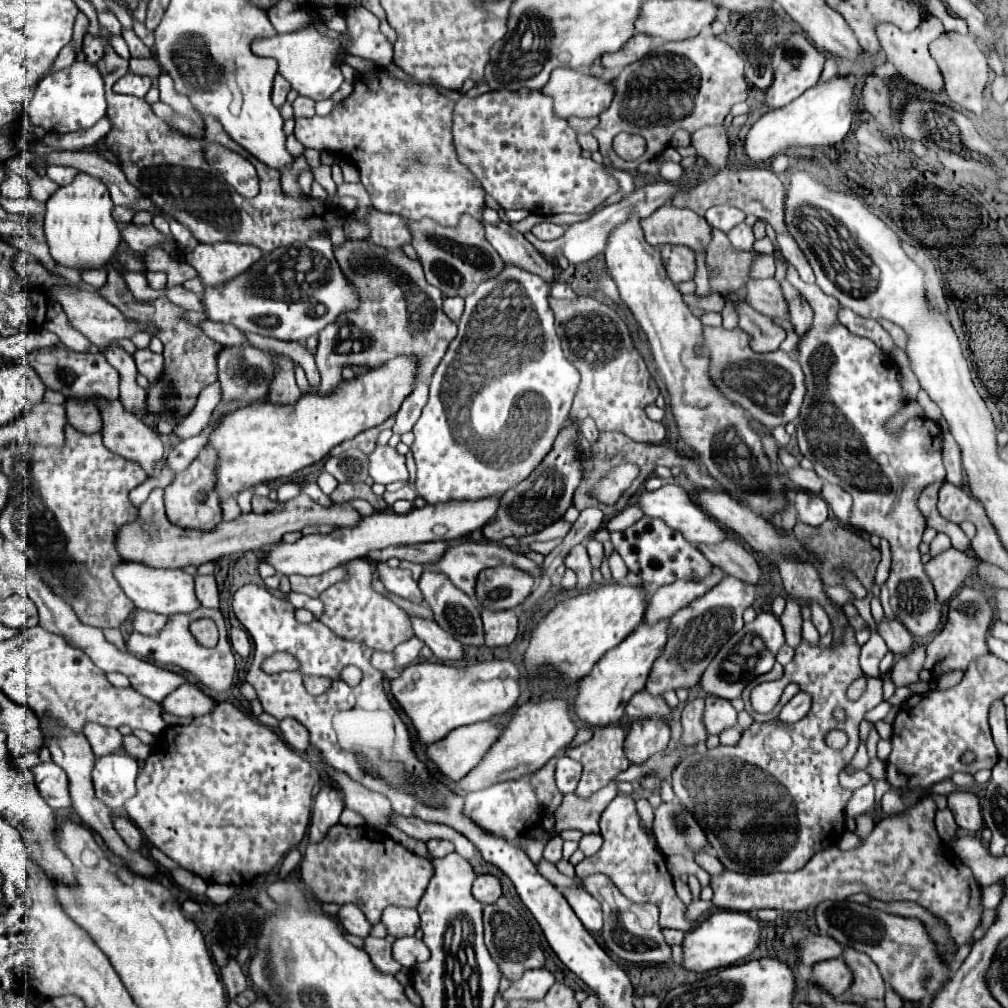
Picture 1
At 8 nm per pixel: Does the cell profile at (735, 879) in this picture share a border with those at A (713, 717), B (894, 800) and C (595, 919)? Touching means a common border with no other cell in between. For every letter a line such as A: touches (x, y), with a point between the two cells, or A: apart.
A: apart
B: touches (896, 813)
C: apart

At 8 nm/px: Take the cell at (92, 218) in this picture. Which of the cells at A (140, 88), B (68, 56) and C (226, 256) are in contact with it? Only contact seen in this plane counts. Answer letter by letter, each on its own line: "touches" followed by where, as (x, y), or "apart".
A: apart
B: apart
C: apart

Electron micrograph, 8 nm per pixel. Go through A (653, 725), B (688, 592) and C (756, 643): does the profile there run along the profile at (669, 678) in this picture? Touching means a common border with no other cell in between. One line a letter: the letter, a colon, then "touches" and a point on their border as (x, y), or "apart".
A: apart
B: touches (698, 597)
C: touches (717, 652)

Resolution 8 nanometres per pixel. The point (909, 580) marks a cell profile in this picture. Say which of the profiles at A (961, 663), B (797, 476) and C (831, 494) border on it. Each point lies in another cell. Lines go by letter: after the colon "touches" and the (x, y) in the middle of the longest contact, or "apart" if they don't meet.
A: touches (940, 629)
B: touches (818, 475)
C: touches (845, 491)

